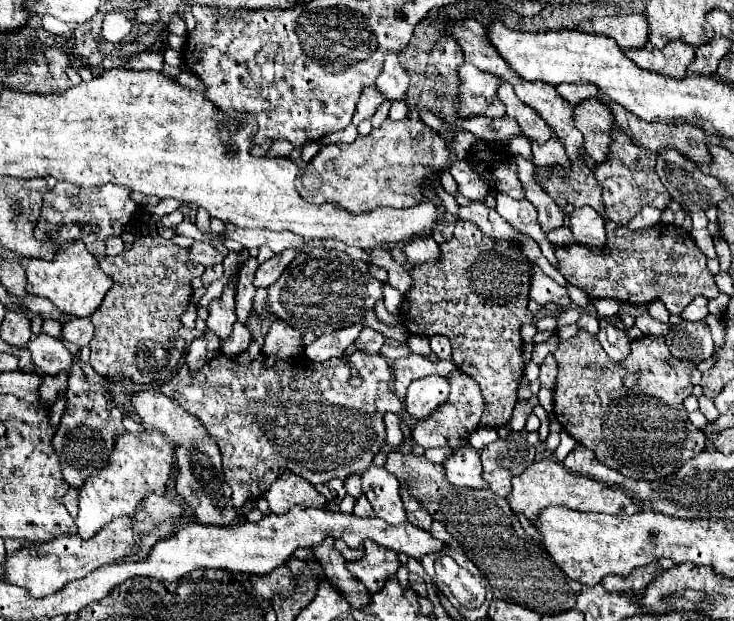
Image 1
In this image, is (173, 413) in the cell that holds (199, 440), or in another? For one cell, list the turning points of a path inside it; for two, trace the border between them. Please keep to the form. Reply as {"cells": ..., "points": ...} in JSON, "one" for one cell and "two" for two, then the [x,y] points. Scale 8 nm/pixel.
{"cells":"one","points":[[184,429]]}

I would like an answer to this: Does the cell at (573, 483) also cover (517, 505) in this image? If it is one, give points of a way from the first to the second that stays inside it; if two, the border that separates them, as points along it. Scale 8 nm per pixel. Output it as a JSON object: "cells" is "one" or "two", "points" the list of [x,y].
{"cells":"one","points":[[545,494]]}

